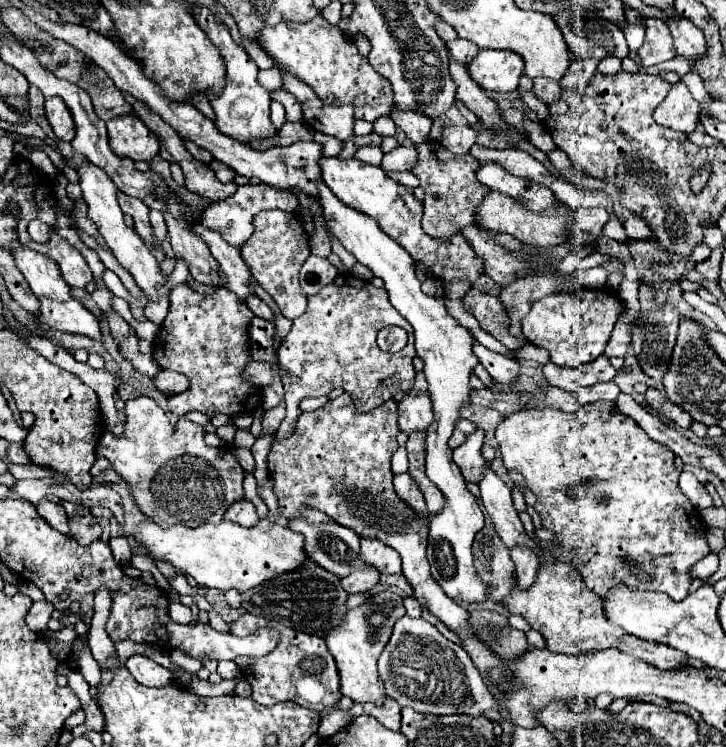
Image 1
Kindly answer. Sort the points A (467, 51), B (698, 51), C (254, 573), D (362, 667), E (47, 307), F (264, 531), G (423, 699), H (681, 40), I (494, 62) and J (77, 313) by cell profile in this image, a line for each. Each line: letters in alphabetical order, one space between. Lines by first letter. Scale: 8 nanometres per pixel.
A
B H
C F
D
E J
G
I

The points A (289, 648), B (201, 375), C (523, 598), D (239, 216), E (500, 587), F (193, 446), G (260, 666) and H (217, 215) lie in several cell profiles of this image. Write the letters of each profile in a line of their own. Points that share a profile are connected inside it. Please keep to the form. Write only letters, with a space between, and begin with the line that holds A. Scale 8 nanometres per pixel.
A G
B
C
D H
E
F

